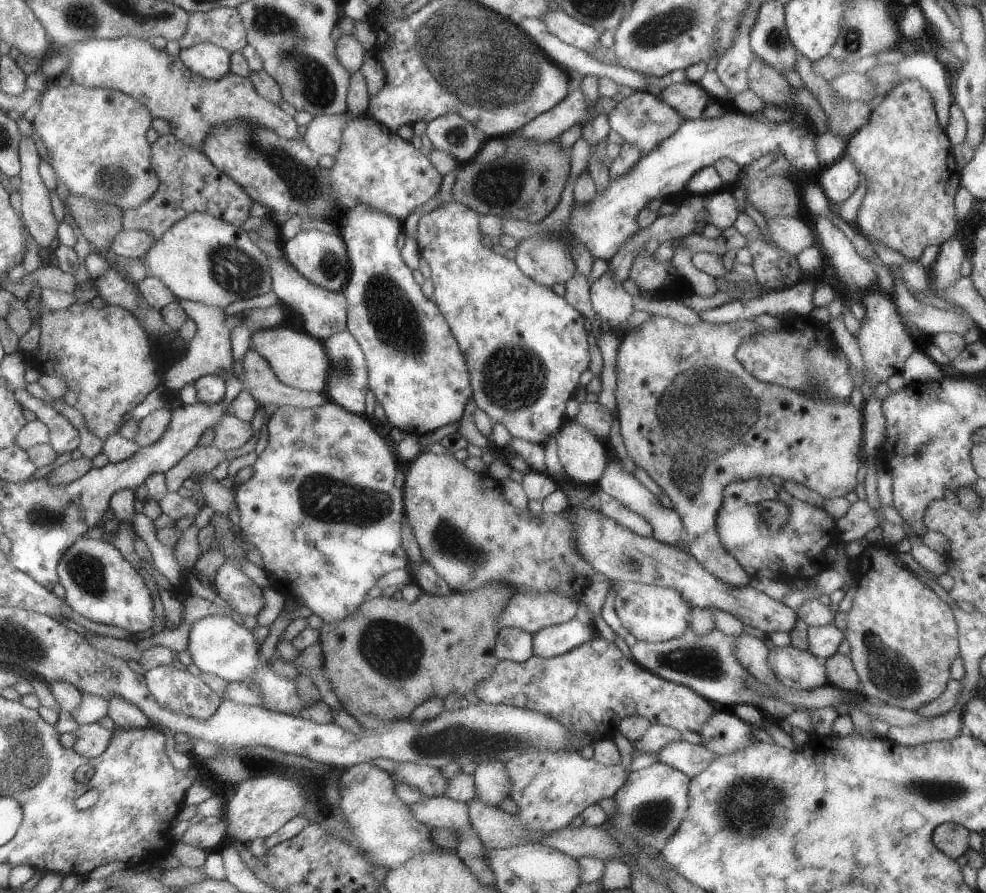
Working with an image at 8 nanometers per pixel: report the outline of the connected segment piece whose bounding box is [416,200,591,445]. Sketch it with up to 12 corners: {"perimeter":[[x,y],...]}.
{"perimeter":[[444,202],[417,245],[479,412],[544,445],[584,316]]}

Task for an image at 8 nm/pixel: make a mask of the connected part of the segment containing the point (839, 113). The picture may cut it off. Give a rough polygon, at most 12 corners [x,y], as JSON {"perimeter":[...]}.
{"perimeter":[[813,62],[795,66],[818,100],[828,131],[852,136],[866,126],[870,104],[842,98]]}

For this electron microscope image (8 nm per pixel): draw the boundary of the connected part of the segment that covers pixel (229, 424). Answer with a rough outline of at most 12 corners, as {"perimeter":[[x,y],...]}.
{"perimeter":[[232,413],[213,429],[212,444],[224,452],[240,448],[254,435],[252,423]]}

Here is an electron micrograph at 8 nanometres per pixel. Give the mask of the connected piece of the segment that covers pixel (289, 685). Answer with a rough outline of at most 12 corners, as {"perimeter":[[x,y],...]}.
{"perimeter":[[230,615],[193,622],[201,672],[254,681],[264,708],[304,705],[293,680],[258,659],[253,631]]}

